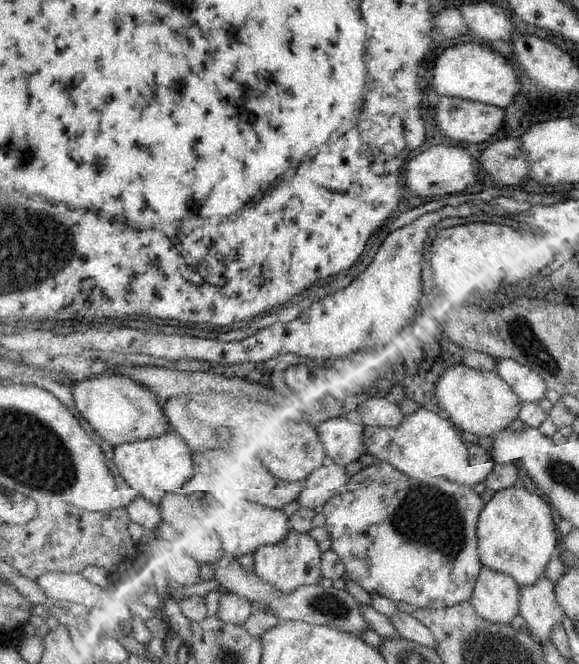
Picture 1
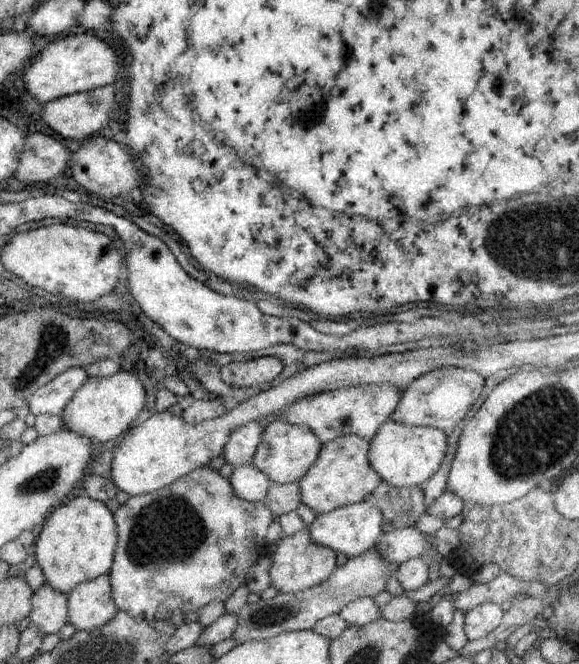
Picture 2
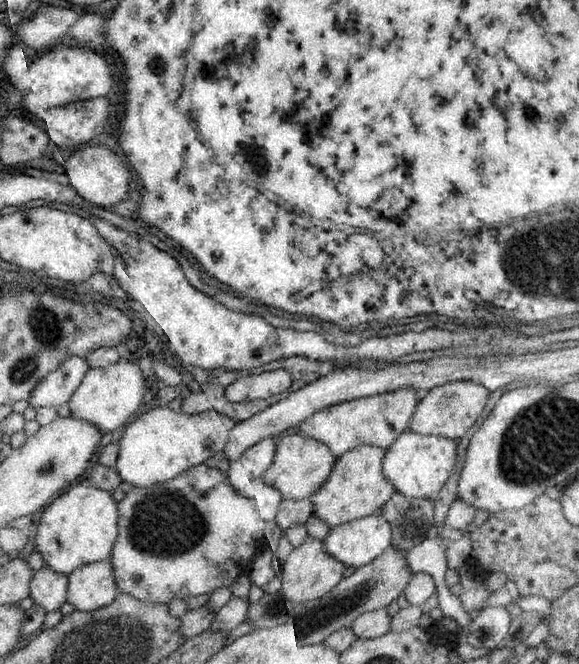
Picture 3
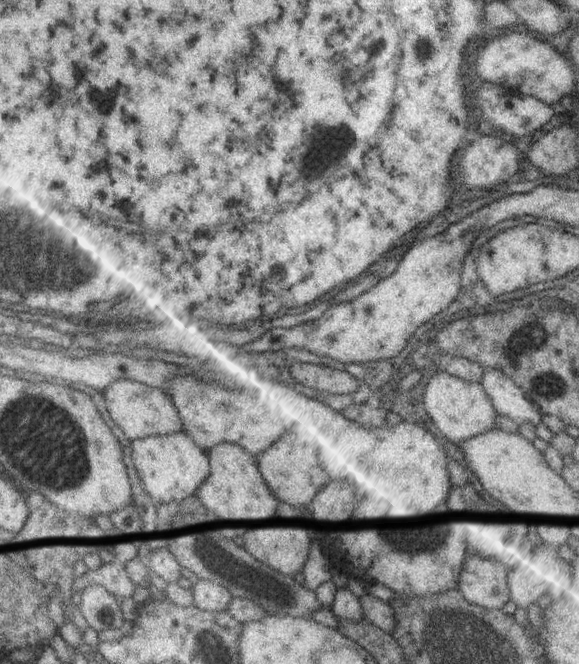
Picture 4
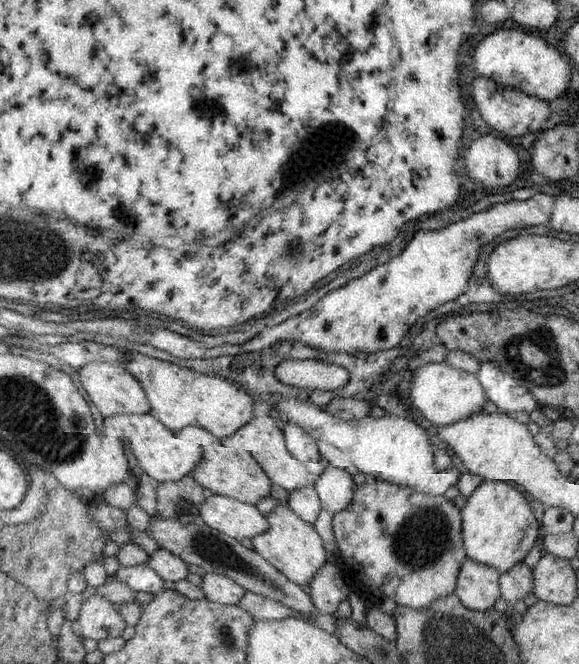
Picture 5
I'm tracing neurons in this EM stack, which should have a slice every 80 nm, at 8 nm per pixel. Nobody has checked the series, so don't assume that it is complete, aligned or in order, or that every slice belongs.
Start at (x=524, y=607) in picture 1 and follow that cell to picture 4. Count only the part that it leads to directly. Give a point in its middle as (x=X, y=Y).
(x=527, y=583)

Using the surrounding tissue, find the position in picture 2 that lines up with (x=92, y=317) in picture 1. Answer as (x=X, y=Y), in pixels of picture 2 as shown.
(x=466, y=305)

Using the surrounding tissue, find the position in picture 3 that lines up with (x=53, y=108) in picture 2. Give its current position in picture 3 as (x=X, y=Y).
(x=55, y=118)

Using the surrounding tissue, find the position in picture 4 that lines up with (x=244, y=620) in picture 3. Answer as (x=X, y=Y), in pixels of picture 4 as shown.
(x=340, y=617)

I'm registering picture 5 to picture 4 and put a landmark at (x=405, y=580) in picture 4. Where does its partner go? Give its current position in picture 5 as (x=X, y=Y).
(x=413, y=597)

